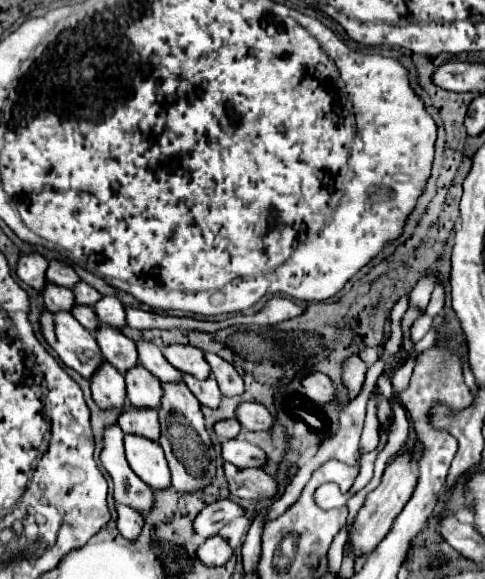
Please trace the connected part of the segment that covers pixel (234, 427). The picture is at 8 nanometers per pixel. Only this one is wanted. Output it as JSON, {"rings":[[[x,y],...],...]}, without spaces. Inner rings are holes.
{"rings":[[[225,419],[215,425],[215,433],[223,439],[237,439],[241,433],[241,423],[237,419]]]}

